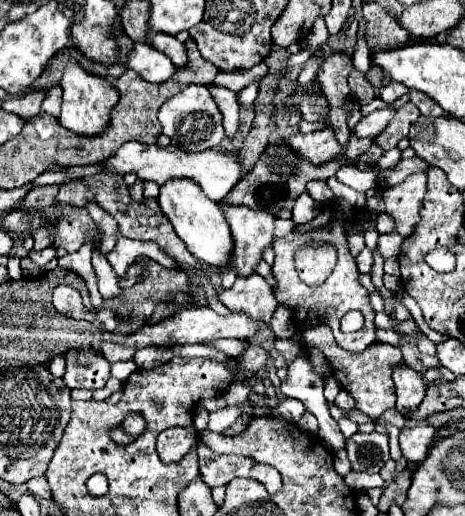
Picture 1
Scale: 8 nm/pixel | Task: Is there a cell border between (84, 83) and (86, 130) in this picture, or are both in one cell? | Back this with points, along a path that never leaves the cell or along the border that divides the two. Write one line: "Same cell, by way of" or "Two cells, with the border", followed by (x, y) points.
Same cell, by way of (84, 97), (84, 129)

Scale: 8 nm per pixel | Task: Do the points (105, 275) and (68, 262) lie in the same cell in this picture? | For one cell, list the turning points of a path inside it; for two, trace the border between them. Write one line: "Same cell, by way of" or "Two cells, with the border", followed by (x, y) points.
Two cells, with the border (94, 249), (92, 250), (93, 268), (97, 275), (99, 292), (101, 292), (101, 296), (105, 299)

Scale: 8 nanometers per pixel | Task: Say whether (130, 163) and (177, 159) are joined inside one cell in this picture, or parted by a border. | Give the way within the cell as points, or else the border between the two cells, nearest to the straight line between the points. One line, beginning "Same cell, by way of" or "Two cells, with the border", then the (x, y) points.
Same cell, by way of (153, 159)

